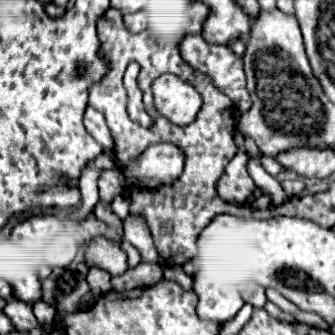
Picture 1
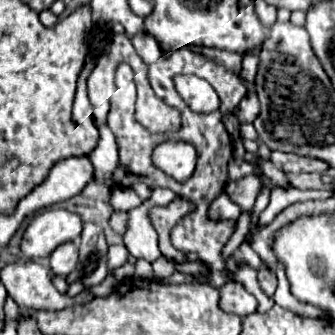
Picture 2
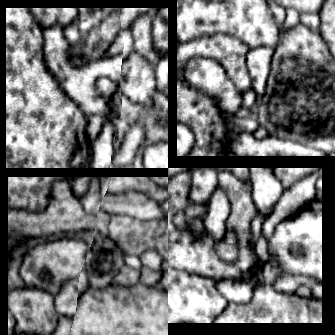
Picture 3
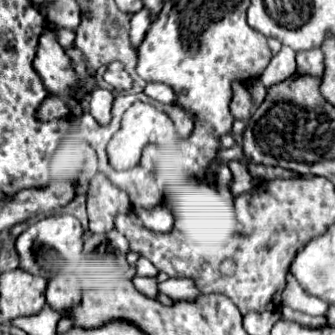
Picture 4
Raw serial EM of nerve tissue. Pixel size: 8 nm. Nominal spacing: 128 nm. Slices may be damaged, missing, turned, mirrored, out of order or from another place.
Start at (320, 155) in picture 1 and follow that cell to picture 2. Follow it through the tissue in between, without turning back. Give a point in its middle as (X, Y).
(287, 161)

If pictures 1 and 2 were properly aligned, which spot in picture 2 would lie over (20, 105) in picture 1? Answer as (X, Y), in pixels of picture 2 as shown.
(9, 108)

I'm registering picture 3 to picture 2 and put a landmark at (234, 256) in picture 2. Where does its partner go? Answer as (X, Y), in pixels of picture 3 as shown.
(214, 234)

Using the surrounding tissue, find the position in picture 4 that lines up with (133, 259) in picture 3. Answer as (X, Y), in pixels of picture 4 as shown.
(121, 261)

